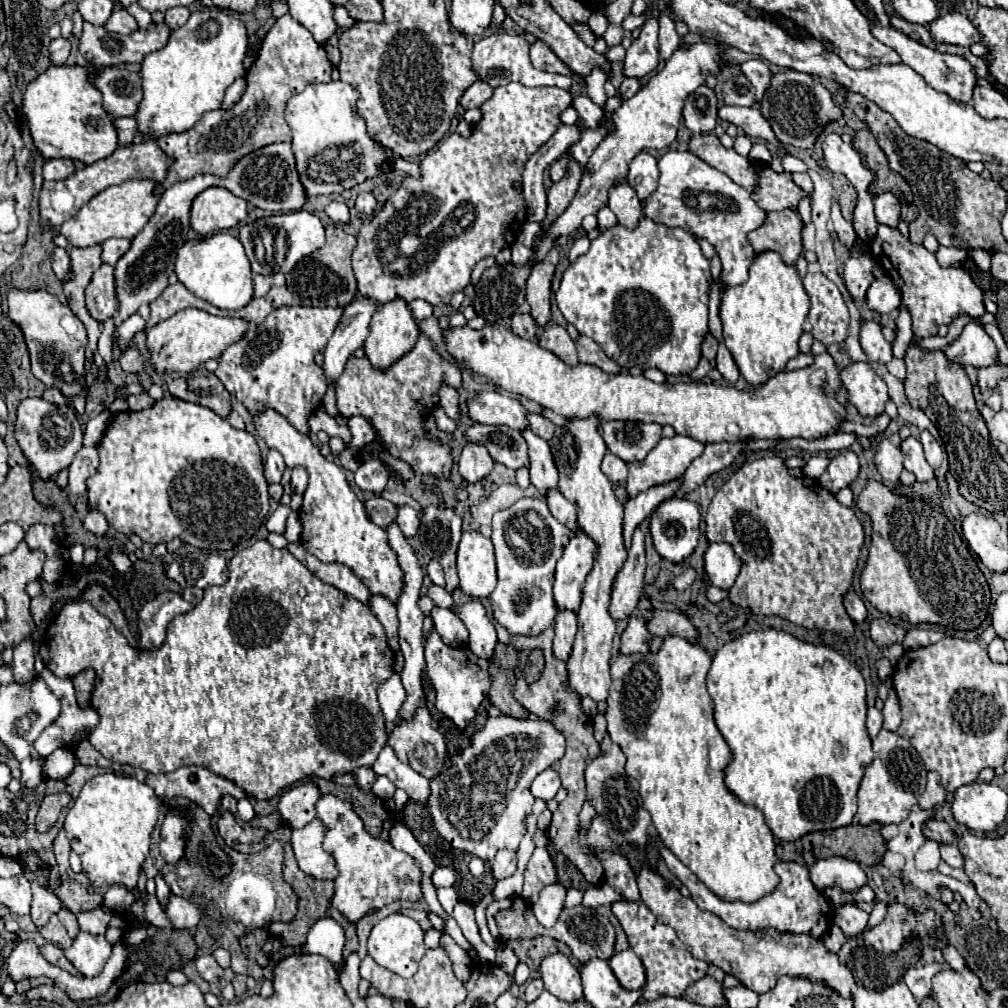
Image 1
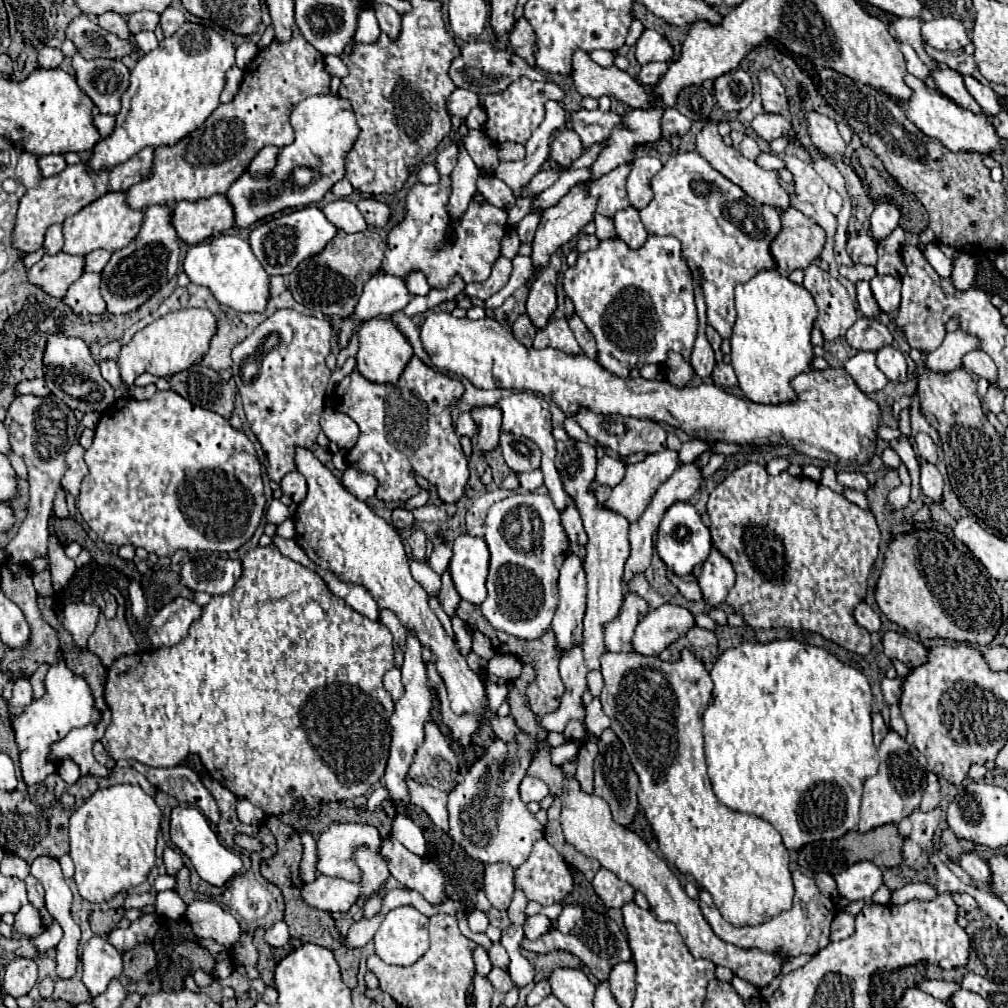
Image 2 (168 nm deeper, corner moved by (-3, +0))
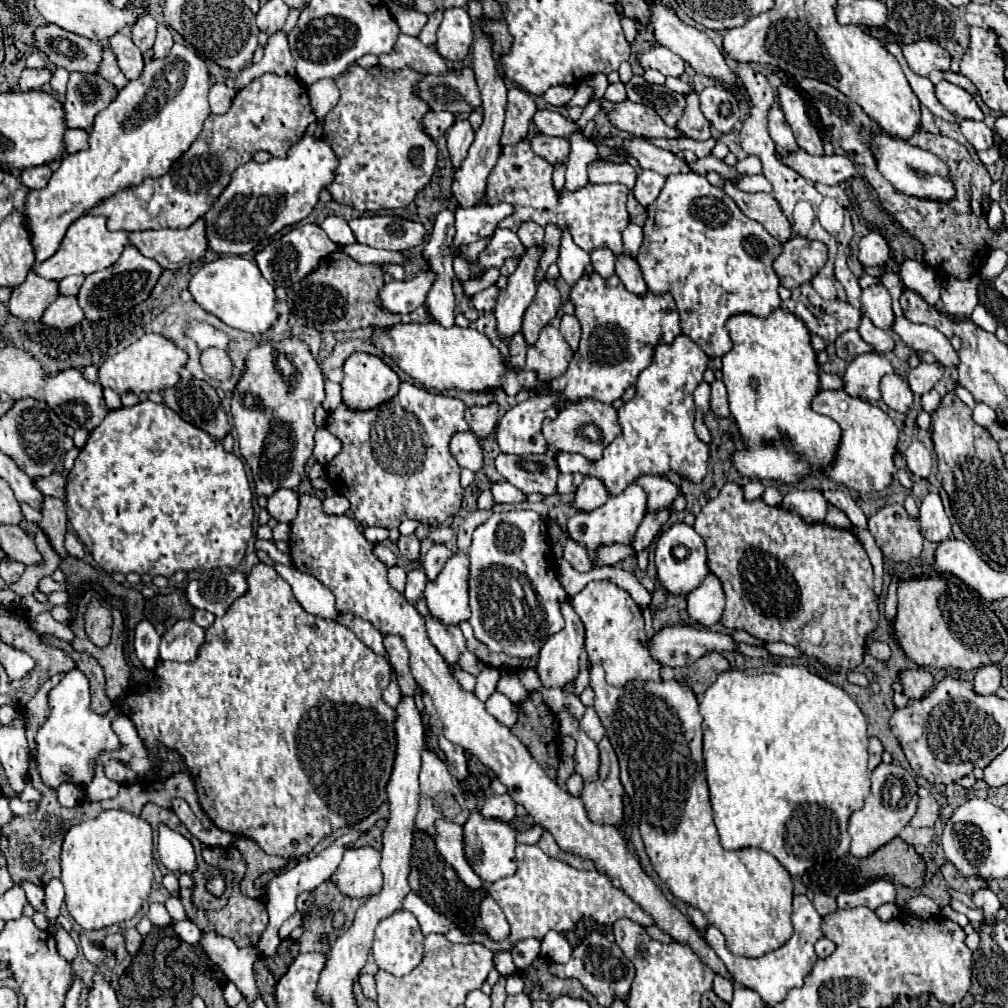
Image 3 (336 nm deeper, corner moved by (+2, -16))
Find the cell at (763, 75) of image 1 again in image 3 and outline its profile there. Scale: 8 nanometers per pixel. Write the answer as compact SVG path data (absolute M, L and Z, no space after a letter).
M778 104L770 110L770 122L768 122L768 128L770 128L770 136L772 140L776 142L776 146L784 152L796 152L798 150L798 144L794 140L794 134L790 130L790 126L786 124L786 118L782 114L782 110L778 108Z

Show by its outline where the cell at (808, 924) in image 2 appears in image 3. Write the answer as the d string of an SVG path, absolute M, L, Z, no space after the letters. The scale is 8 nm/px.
M794 896L794 912L792 912L794 934L792 934L792 938L782 948L778 948L778 950L774 950L774 952L770 952L770 954L762 956L762 958L734 956L726 948L724 934L714 926L708 926L708 930L704 932L704 938L712 946L712 950L718 954L718 958L726 964L726 968L732 974L736 984L758 992L766 1006L776 1006L778 1002L782 1002L786 998L790 988L800 988L804 984L804 978L810 974L812 966L816 964L818 958L816 958L816 952L814 952L814 944L822 936L820 922L822 922L822 916L816 912L812 902L806 896Z

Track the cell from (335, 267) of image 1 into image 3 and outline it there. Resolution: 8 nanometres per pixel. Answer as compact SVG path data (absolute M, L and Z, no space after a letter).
M336 250L326 256L320 266L294 284L294 304L292 312L300 324L312 326L318 332L340 332L340 330L356 330L356 328L386 328L400 322L430 322L426 316L426 308L420 306L414 314L396 314L384 310L380 306L378 292L384 286L384 274L376 264L360 264L352 260L346 252Z

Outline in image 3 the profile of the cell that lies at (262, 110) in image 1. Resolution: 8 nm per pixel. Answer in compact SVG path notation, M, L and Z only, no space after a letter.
M262 74L246 88L238 90L236 98L232 100L232 108L226 114L208 116L200 136L164 176L146 178L140 186L122 190L88 212L106 216L108 230L134 232L188 228L210 210L210 204L214 204L222 188L226 188L232 172L238 166L250 162L260 150L266 150L276 158L284 158L312 122L316 122L316 116L310 108L306 88L296 76Z

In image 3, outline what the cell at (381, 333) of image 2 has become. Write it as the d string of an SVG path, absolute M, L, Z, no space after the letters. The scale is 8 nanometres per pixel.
M354 352L344 362L342 402L350 410L372 410L398 394L400 378L378 356Z

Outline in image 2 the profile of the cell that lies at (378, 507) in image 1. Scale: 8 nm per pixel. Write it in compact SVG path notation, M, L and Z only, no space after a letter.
M395 508L393 514L391 514L391 522L393 522L393 526L397 530L405 530L405 528L411 528L411 524L415 522L415 518L413 518L413 514L409 510Z

